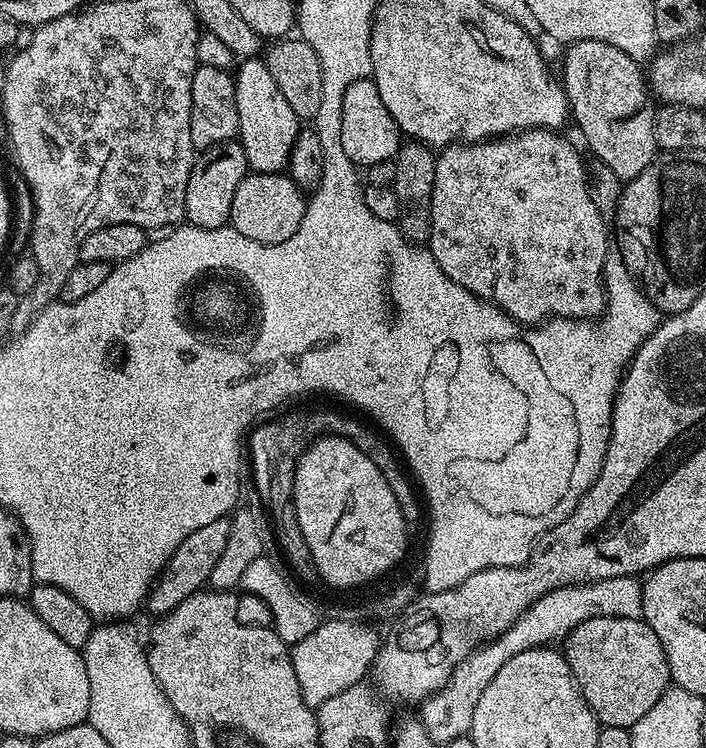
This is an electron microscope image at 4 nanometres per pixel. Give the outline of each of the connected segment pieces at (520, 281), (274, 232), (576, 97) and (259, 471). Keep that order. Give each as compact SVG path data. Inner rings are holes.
M526 128L479 144L451 143L436 157L430 236L426 247L458 286L489 300L525 326L553 318L592 320L604 311L604 263L610 255L610 228L594 206L590 176L576 148L559 131Z
M252 172L242 181L234 194L234 206L230 206L230 226L238 230L238 234L259 244L286 242L286 238L290 238L290 234L294 234L303 222L305 207L305 193L301 192L300 187L284 172Z
M579 40L567 45L565 52L568 53L564 56L562 87L571 119L576 119L589 150L599 163L610 166L622 182L634 179L658 155L652 129L654 112L651 107L647 108L646 78L641 65L630 54L618 50L618 46L610 46L610 42Z
M296 412L286 414L278 419L270 418L258 424L248 436L246 448L250 450L250 468L252 480L256 483L256 496L261 501L268 497L268 492L292 492L292 479L296 473L296 464L312 439L318 435L329 434L346 437L358 450L370 458L370 462L382 471L382 478L390 482L394 494L398 498L398 506L402 514L422 512L422 508L412 508L412 501L418 498L412 490L413 481L404 477L405 469L401 466L395 451L364 423L344 414L336 412L310 412L306 417ZM276 419L276 420L272 420ZM412 483L412 484L411 484Z

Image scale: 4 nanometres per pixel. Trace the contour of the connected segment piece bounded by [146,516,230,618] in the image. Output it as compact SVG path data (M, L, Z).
M228 516L214 518L214 522L206 522L206 526L201 526L199 530L194 530L174 550L174 554L169 558L168 565L160 571L156 577L156 583L148 591L146 608L153 612L153 617L165 616L178 602L186 602L195 592L201 591L208 584L210 570L218 566L218 558L222 558L223 551L226 550L226 541L230 539L230 519Z

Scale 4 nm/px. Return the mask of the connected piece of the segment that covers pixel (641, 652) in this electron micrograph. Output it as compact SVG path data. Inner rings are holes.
M590 618L577 626L566 637L562 644L562 651L568 659L572 677L580 687L580 695L590 706L596 719L605 728L618 726L631 730L634 722L642 718L642 714L650 711L650 706L662 698L662 694L670 686L672 675L666 662L666 654L662 650L662 642L658 642L658 634L650 630L644 619L634 618Z

